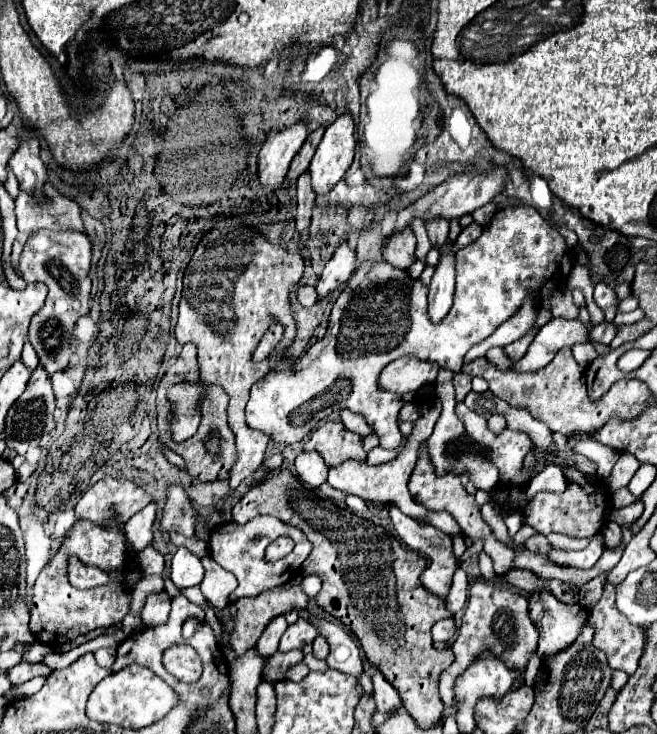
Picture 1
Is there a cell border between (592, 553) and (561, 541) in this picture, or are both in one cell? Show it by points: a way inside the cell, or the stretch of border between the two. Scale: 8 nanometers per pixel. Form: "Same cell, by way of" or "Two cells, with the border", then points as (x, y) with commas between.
Two cells, with the border (553, 548), (560, 548), (561, 550), (581, 551), (589, 545), (589, 542), (591, 542), (591, 537)

